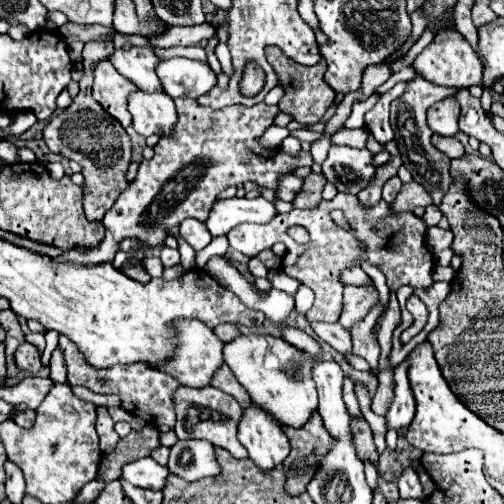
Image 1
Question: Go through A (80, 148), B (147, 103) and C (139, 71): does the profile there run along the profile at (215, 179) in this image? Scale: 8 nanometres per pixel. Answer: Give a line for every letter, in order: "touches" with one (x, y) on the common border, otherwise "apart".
A: touches (114, 202)
B: touches (175, 123)
C: apart

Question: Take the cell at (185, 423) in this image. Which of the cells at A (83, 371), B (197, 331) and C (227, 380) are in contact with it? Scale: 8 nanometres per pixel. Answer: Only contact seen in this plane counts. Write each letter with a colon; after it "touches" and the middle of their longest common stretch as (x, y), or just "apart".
A: touches (174, 406)
B: touches (195, 389)
C: touches (228, 394)

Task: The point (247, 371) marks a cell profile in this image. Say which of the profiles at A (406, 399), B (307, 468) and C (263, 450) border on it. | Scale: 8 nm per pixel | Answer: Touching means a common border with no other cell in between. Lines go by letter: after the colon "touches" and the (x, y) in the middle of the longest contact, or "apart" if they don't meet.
A: apart
B: touches (303, 425)
C: touches (268, 416)

